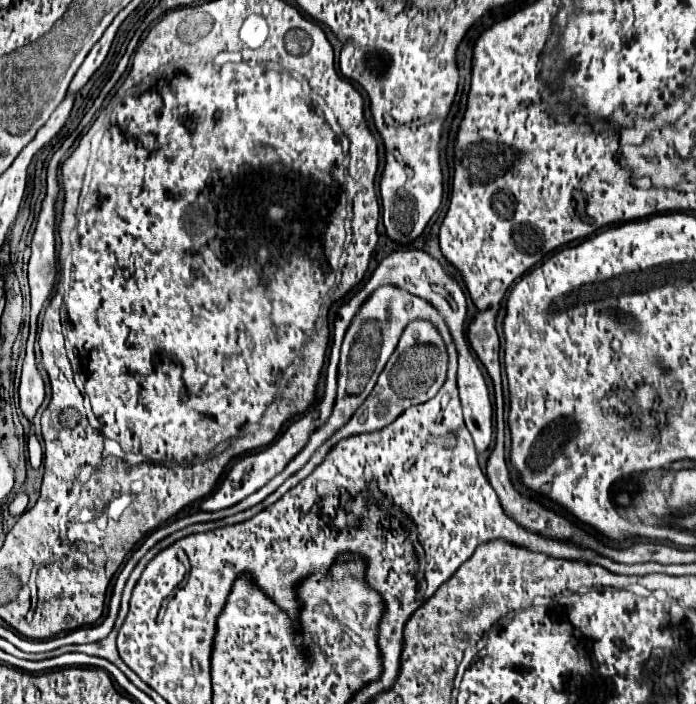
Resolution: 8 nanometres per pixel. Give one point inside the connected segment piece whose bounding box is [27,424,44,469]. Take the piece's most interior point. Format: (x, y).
(35, 450)

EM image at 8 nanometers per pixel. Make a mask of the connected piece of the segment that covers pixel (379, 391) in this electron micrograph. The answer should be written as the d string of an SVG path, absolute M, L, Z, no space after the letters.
M413 321L413 323L409 323L407 329L405 329L403 335L401 335L401 341L399 341L395 353L391 355L391 359L387 361L383 373L379 375L379 381L377 381L375 389L371 391L371 395L369 395L369 397L365 399L365 403L355 411L355 415L351 417L351 421L349 421L343 429L339 429L325 445L321 445L321 447L315 451L315 455L311 457L311 461L309 461L301 471L297 471L293 477L289 477L289 479L287 479L273 495L269 495L263 503L259 503L259 505L255 505L255 507L251 507L251 509L247 509L247 511L243 511L243 513L237 513L237 515L231 515L231 517L225 517L225 519L219 519L219 521L211 521L211 523L191 525L191 527L185 527L185 529L181 529L181 531L177 531L177 533L165 537L165 539L159 541L153 549L149 549L147 555L137 563L137 567L133 569L133 573L131 573L131 577L129 577L127 583L137 583L137 579L141 577L143 569L147 567L149 559L153 559L153 557L155 557L159 551L163 551L165 547L173 545L177 539L183 539L183 537L187 537L187 535L191 535L191 533L203 533L203 531L211 531L211 529L225 527L225 525L231 525L231 523L247 521L247 519L251 519L253 515L257 515L261 509L273 505L273 503L279 501L289 489L293 489L297 483L301 483L305 477L309 477L309 475L323 463L323 459L325 459L327 453L331 451L331 445L337 445L341 439L347 439L347 437L353 437L353 435L379 431L379 429L383 429L385 425L389 425L391 421L395 421L405 409L409 409L409 407L413 407L413 405L427 403L429 399L433 399L433 397L437 395L437 391L441 389L441 385L445 383L445 373L447 373L447 351L445 351L443 339L441 339L441 335L437 333L437 329L435 329L431 323L427 323L427 321Z

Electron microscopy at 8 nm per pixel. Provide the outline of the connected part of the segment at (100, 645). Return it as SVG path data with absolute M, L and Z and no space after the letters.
M117 627L109 633L109 637L105 637L103 641L97 641L97 643L89 643L89 645L67 645L69 651L79 651L79 653L87 653L87 655L97 655L97 657L103 657L107 661L111 661L113 665L117 665L121 669L123 659L119 657L117 653L117 645L115 645L115 637L117 637Z

